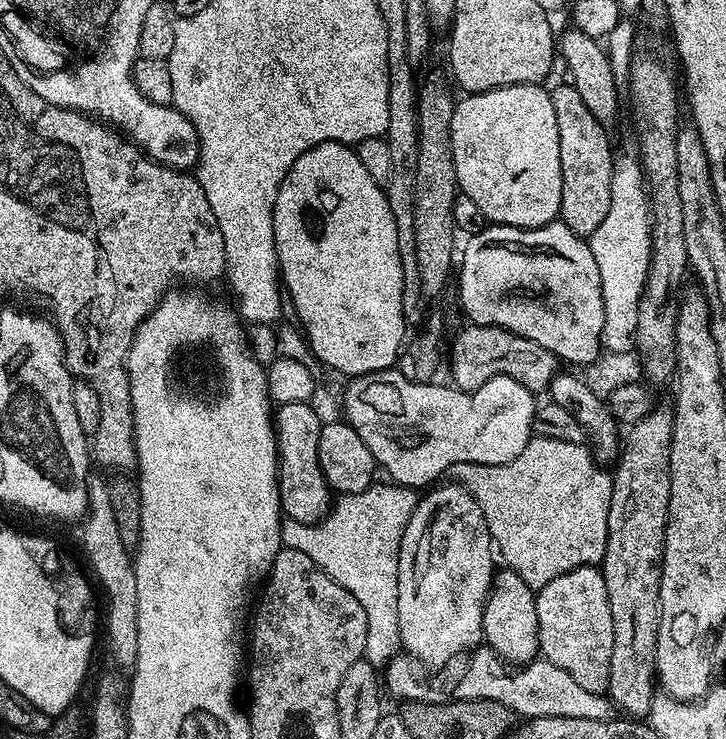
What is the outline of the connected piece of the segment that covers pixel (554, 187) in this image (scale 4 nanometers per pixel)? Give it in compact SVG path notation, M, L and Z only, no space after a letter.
M515 84L505 88L495 88L489 92L473 92L463 98L465 100L455 101L450 122L452 157L459 191L465 196L474 198L474 203L478 205L478 210L482 210L485 221L493 224L505 224L515 228L540 228L543 224L553 223L560 215L560 203L562 202L562 158L558 150L558 118L554 118L551 91L539 84Z

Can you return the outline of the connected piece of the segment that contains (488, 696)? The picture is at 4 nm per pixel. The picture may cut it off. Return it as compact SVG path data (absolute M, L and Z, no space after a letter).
M477 646L467 653L464 662L464 669L460 672L460 681L457 682L456 692L454 692L455 699L498 702L520 718L533 716L546 718L549 716L550 718L590 718L591 720L613 719L614 705L605 693L591 692L578 686L578 682L574 682L574 678L570 678L570 674L566 674L566 670L562 670L562 666L554 666L550 661L543 658L537 658L532 663L513 670L492 648Z

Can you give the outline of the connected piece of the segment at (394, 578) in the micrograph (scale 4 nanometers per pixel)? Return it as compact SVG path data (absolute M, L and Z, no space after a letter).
M373 482L358 494L337 495L332 508L316 524L303 524L285 519L280 526L280 543L290 550L298 550L311 558L338 586L350 590L354 598L366 610L366 646L363 659L377 670L388 667L388 663L401 651L398 630L398 558L400 557L400 535L406 530L408 519L416 509L418 492L415 488L402 488L391 482Z

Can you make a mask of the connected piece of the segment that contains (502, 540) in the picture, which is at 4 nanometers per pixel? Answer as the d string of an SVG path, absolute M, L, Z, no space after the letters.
M533 435L526 450L510 462L458 462L450 469L450 476L471 494L474 502L478 502L478 510L482 510L482 518L486 518L488 533L492 535L499 559L501 556L503 563L512 568L526 586L539 590L570 570L596 566L604 559L612 478L599 467L603 468L584 444L558 442L554 438Z

